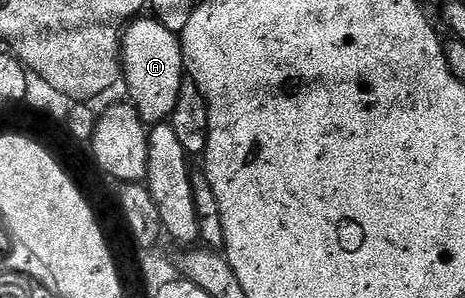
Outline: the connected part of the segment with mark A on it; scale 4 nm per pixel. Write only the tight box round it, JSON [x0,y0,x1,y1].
[120,16,186,124]

